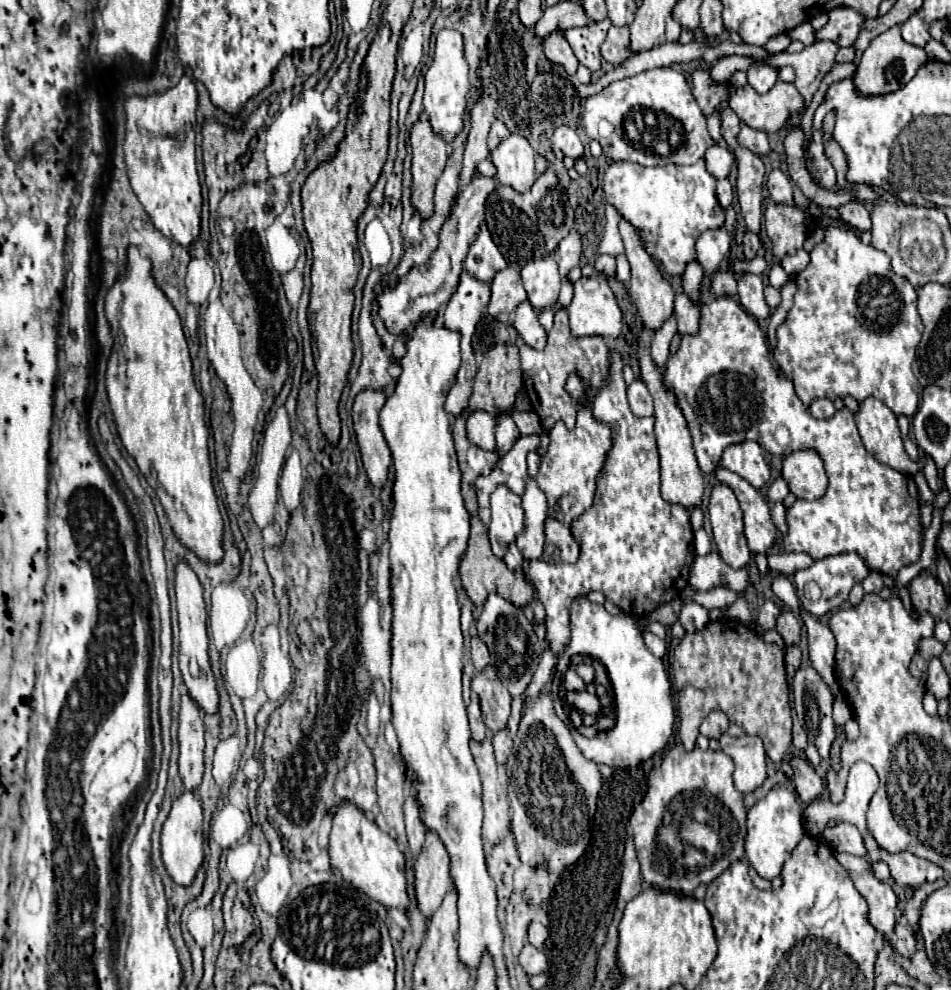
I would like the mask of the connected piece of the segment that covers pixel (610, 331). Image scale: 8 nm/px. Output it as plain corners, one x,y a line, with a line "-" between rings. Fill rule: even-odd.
604,274
582,276
574,284
574,298
566,308
570,316
570,328
574,336
602,336
602,338
618,338
622,334
622,310
618,300
606,280

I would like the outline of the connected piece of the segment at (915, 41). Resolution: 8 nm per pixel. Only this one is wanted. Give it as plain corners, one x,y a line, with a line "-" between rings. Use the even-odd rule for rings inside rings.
912,14
912,18
908,18
908,22
902,24
902,38
908,44
920,46
920,48
924,48
932,40
928,32
928,24
918,14

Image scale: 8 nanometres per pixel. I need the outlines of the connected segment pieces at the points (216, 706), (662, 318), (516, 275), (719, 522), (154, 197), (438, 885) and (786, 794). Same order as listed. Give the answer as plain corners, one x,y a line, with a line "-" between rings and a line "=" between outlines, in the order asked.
180,562
176,570
176,606
180,622
180,670
188,688
190,698
206,714
216,714
220,710
220,696
216,688
216,678
210,668
208,658
208,636
206,636
206,608
202,600
202,586
188,564
=
626,220
620,222
620,236
624,240
624,248
626,248
626,258
630,262
630,268
632,268
632,280
630,280
630,298
636,306
636,314
638,314
638,320
642,322
642,326
646,330
660,330
664,326
664,322
672,316
672,308
674,308
674,292
666,280
666,276
660,272
658,264
646,254
640,238
638,238
638,232
634,230
632,224
628,224
=
504,268
496,272
492,280
492,296
488,304
488,314
500,322
510,322
510,314
520,302
526,300
524,284
520,282
520,272
514,268
=
718,482
712,488
708,512
720,558
732,568
746,568
752,556
742,530
742,510
730,486
=
182,76
178,86
148,98
132,96
126,100
126,168
134,194
148,212
156,230
182,248
190,248
200,236
202,188
196,172
194,124
196,124
196,86
=
432,830
426,834
424,850
416,860
416,896
418,906
430,918
442,904
444,894
450,890
450,870
448,870
448,850
=
776,786
748,810
746,858
762,878
772,880
780,874
782,864
804,836
806,836
806,828
804,828
804,818
796,792
784,786

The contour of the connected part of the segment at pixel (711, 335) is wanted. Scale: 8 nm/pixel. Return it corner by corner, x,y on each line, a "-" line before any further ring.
720,296
712,302
702,304
700,330
696,334
682,336
678,350
668,356
664,386
668,386
672,394
676,394
676,402
688,422
688,428
700,430
700,438
696,438
692,444
700,470
704,474
716,472
722,450
726,446
740,444
744,440
764,444
764,450
778,456
788,456
798,448
814,448
822,456
830,480
828,490
812,504
800,504
800,500
796,500
790,508
786,508
788,532
782,540
784,552
804,552
814,560
842,552
858,552
866,560
870,570
888,574
892,578
898,576
900,568
910,566
920,558
924,530
920,524
920,502
914,478
876,462
866,452
854,422
854,414
848,408
836,412
830,420
812,418
812,414
808,414
808,408
794,392
792,382
778,374
778,370
774,368
768,354
766,336
762,334
758,322
730,296

